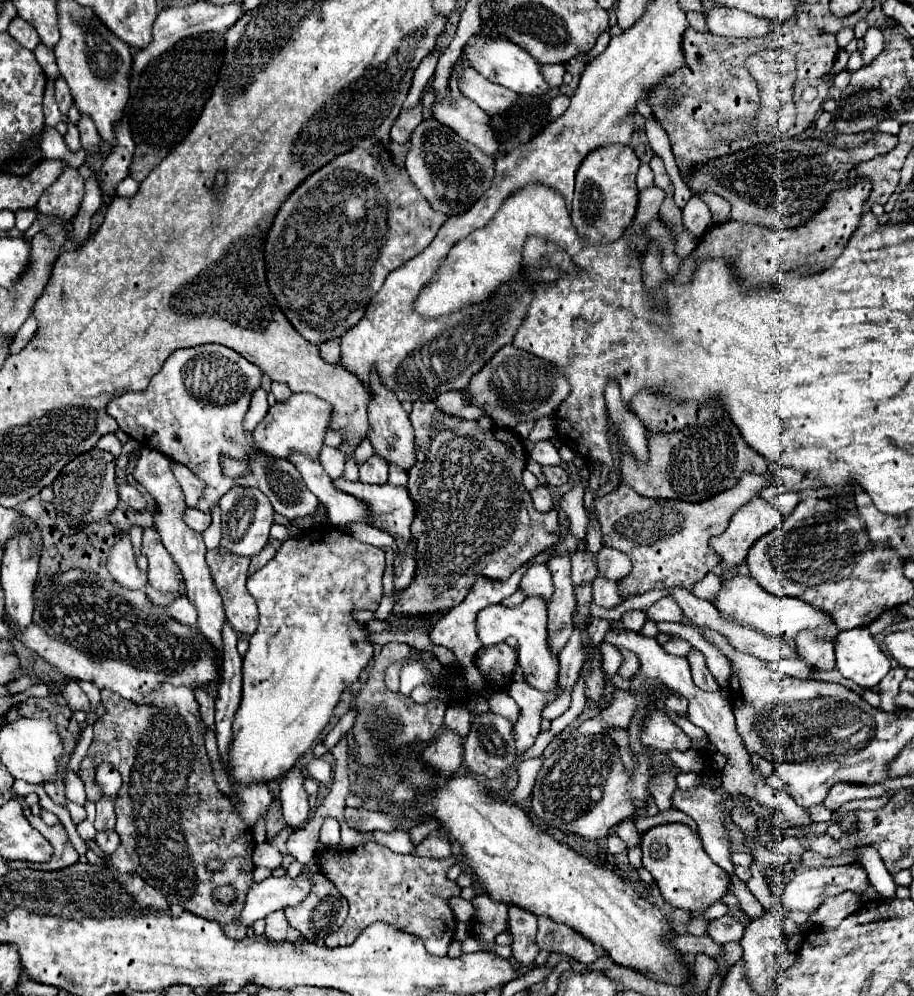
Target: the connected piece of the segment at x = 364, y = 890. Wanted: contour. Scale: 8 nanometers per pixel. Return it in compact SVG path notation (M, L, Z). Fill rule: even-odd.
M368 842L350 852L340 848L326 850L326 854L318 856L318 864L320 872L330 878L330 882L334 882L350 906L350 912L340 930L324 940L328 948L334 948L336 944L352 944L366 926L374 922L386 922L421 938L428 953L446 956L456 928L448 900L452 896L460 896L458 884L446 878L448 868L456 864L454 856L442 860L418 858L414 854L404 856L392 852L386 846Z

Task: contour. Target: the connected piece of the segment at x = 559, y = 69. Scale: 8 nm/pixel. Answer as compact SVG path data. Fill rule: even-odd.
M554 64L554 66L542 66L544 70L544 78L552 88L560 88L562 86L562 78L566 74L566 66L564 64Z

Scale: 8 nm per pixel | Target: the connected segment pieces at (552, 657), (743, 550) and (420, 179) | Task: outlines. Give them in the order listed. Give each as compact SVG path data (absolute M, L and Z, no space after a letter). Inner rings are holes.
M526 598L520 606L516 608L506 608L502 604L498 606L488 606L478 614L478 638L482 640L484 646L492 646L498 642L504 642L508 636L514 636L518 640L518 662L522 664L524 670L524 680L534 686L536 690L550 692L558 686L558 654L552 652L548 644L548 614L546 614L546 602L544 598Z
M754 496L748 504L736 510L730 518L730 526L718 538L712 538L712 548L722 556L726 564L742 564L750 546L780 526L782 514L762 496Z
M438 120L422 122L412 134L412 146L406 154L406 172L430 206L442 214L458 216L490 188L494 178L494 158L462 140L454 130Z

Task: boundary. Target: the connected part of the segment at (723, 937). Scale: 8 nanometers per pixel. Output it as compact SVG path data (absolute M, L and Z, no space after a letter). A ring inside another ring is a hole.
M726 914L718 920L712 920L708 924L708 936L718 944L740 942L742 934L744 934L744 924L740 920L736 920L734 916L730 916L730 914Z

